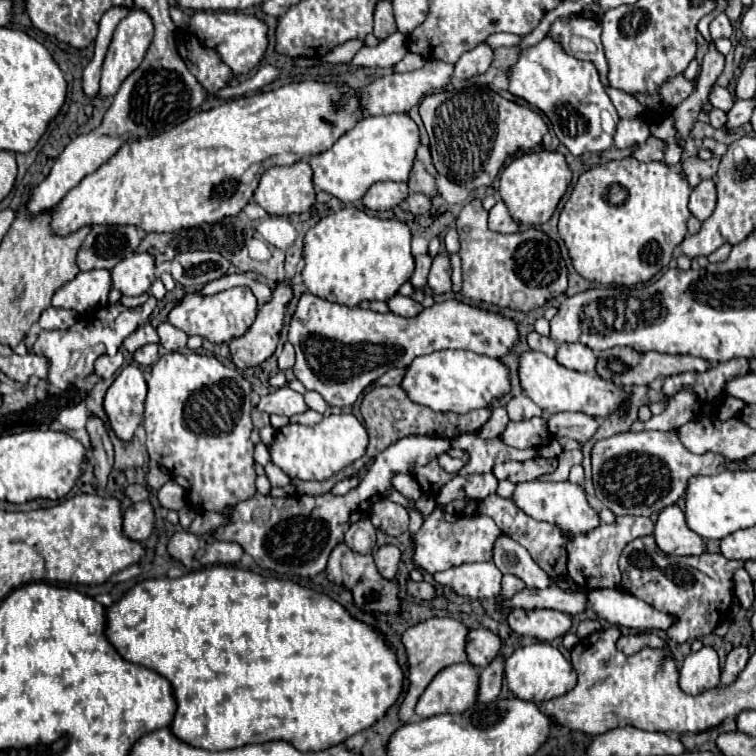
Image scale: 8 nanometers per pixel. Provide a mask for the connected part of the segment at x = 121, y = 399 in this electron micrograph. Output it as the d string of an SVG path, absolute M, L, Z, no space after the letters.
M127 365L115 377L105 395L105 413L119 439L129 441L143 421L143 403L147 395L147 383L143 371L137 365Z

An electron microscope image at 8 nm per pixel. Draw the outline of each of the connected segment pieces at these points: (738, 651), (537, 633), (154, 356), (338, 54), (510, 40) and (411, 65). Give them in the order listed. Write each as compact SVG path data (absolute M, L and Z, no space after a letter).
M737 645L729 651L727 659L725 659L725 667L721 671L721 685L729 685L735 681L735 677L743 671L745 663L749 661L749 649L747 645Z
M509 609L509 627L525 637L535 637L539 641L553 641L569 631L571 619L563 611L555 609Z
M143 345L141 349L135 351L135 361L141 367L149 367L149 365L157 363L157 359L159 359L159 347L157 345Z
M347 41L339 47L335 47L331 53L327 53L325 57L321 57L321 61L327 63L349 63L353 59L353 55L363 47L363 41Z
M493 33L493 35L487 37L485 43L487 43L491 49L499 49L499 47L513 47L513 45L517 45L519 41L521 41L519 35L511 35L511 33Z
M407 53L393 69L397 71L397 73L405 73L405 71L415 71L415 69L421 69L425 65L425 59L421 57L421 55L417 55L417 53Z

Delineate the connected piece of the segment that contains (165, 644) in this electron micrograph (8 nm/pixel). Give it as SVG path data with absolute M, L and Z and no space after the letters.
M213 565L201 571L191 571L179 579L161 577L137 583L117 603L113 603L107 609L107 637L123 659L153 669L171 681L177 697L177 713L171 731L177 735L177 739L185 741L187 745L201 747L207 751L227 751L251 743L267 743L277 739L291 743L299 751L329 749L333 745L343 743L351 735L375 725L395 705L403 691L403 669L397 663L397 651L387 643L381 631L373 629L369 623L355 619L347 609L343 609L343 605L339 605L325 593L317 593L293 581L277 581L275 577L263 577L241 567Z

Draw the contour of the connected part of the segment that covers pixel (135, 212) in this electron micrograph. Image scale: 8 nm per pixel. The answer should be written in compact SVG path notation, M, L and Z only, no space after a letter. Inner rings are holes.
M303 81L303 83L289 83L289 85L283 85L279 89L273 89L273 91L267 91L267 93L255 93L255 95L249 95L249 97L239 97L239 99L233 99L229 103L223 103L219 107L213 107L209 111L199 111L197 115L189 117L187 121L183 121L181 125L161 133L161 135L155 135L155 137L147 137L147 139L135 139L135 141L129 141L125 143L105 165L101 165L97 171L93 171L91 175L87 175L77 187L73 187L61 201L59 205L51 211L51 231L59 237L65 237L65 235L71 235L75 231L79 231L81 227L89 227L89 225L133 225L145 233L169 233L169 231L177 231L177 229L183 229L183 227L193 227L193 225L201 225L201 223L213 223L213 221L219 221L223 217L233 217L233 215L239 215L239 211L247 205L249 197L255 193L257 189L257 183L259 183L259 177L273 165L293 165L297 161L301 161L305 155L311 157L315 153L321 153L325 149L329 149L345 131L349 131L355 123L357 123L357 117L359 117L359 109L357 109L357 99L353 97L351 89L347 87L337 87L333 83L317 83L317 81ZM341 95L349 95L347 99L347 107L345 111L343 109L335 109L335 103L341 99ZM255 165L255 175L253 179L247 177L247 171Z

